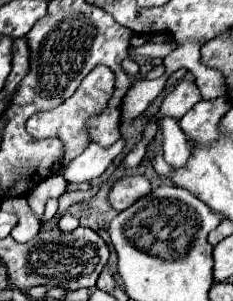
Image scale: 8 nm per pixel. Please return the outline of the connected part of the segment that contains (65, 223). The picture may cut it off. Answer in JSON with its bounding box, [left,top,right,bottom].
[59,213,79,233]

